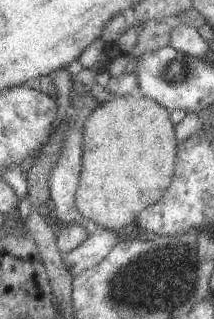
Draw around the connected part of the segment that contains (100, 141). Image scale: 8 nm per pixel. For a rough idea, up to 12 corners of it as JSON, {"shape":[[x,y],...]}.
{"shape":[[135,93],[85,118],[76,210],[120,230],[175,170],[170,112]]}

